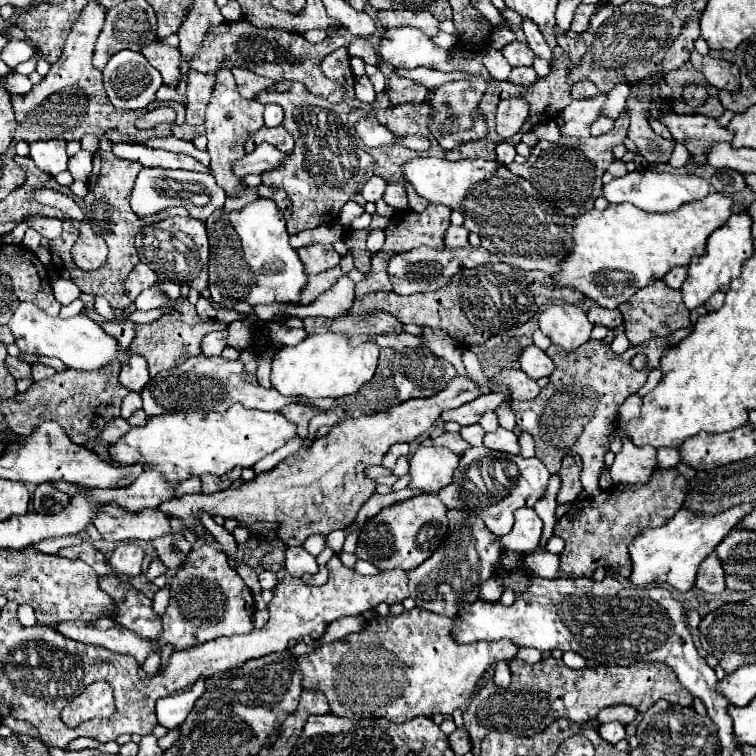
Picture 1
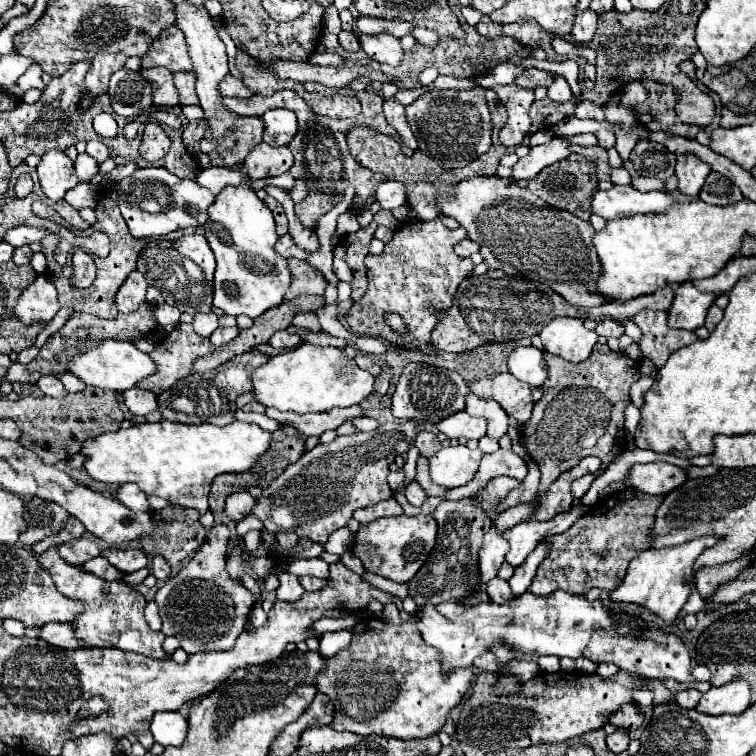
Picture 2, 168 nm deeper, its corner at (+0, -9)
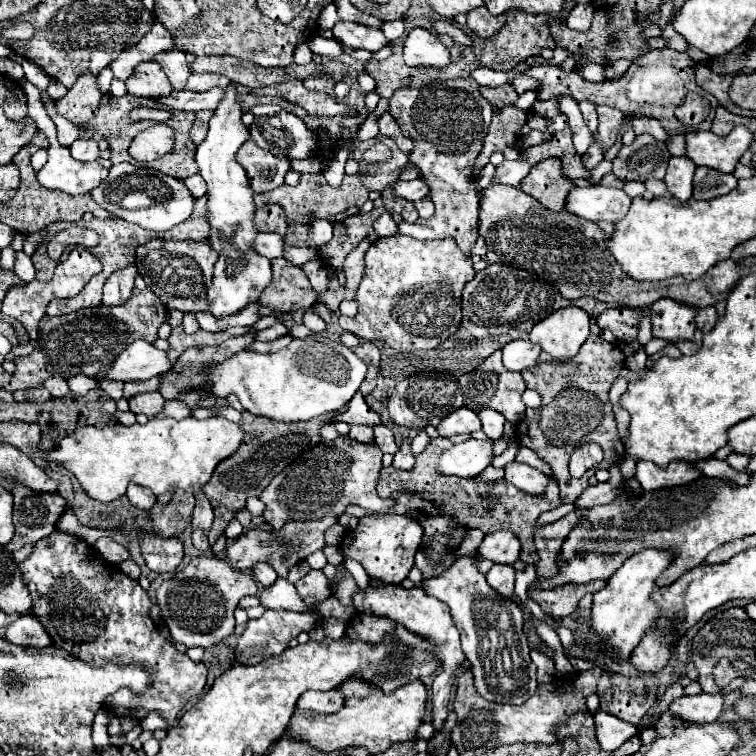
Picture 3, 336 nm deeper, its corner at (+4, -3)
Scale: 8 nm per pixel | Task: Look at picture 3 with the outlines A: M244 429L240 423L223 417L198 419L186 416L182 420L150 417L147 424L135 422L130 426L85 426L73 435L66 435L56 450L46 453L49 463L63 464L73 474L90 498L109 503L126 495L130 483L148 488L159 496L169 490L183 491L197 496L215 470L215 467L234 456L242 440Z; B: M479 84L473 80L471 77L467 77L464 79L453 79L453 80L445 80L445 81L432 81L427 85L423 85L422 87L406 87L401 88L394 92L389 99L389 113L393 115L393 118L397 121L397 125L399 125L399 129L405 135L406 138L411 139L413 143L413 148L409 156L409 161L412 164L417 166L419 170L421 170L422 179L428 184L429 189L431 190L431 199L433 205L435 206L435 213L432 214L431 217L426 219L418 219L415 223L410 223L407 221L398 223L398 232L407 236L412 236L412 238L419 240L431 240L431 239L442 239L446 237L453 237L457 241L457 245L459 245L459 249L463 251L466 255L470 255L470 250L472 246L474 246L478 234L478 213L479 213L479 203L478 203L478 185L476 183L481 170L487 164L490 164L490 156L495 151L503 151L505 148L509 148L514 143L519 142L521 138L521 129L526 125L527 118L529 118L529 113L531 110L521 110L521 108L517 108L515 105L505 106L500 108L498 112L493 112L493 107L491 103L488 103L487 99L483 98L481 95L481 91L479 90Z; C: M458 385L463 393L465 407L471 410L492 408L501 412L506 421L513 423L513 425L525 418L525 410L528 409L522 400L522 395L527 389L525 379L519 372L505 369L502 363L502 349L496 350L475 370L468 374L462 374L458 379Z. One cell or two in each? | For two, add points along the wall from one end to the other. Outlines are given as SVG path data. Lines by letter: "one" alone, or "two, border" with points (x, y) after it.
A: one
B: two, border (493, 113), (481, 149), (476, 155), (469, 175), (469, 179), (475, 182)
C: one

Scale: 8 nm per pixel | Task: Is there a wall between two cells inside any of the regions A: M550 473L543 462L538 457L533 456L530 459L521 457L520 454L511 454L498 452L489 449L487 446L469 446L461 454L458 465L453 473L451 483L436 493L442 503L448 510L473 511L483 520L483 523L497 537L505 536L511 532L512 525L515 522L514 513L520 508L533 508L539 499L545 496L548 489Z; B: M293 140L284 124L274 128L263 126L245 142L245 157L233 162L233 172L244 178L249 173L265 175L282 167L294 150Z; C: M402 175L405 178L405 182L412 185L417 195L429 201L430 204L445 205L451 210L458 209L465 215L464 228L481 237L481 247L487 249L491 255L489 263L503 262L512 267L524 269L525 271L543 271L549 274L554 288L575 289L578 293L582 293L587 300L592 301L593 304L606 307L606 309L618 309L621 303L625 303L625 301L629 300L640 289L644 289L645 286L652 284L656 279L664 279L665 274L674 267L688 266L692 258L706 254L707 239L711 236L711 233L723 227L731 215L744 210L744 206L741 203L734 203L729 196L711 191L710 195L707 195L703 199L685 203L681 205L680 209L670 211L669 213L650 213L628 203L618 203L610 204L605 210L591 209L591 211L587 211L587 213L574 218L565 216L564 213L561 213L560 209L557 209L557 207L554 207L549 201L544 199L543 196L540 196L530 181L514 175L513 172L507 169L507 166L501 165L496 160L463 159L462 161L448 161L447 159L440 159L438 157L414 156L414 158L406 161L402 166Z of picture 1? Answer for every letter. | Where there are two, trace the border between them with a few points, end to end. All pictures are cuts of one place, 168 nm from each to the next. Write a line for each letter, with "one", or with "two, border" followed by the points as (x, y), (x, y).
A: one
B: two, border (246, 152), (251, 151), (261, 142), (265, 141), (274, 144), (287, 154)
C: two, border (574, 218), (571, 228), (571, 247), (559, 262), (558, 269), (550, 276)

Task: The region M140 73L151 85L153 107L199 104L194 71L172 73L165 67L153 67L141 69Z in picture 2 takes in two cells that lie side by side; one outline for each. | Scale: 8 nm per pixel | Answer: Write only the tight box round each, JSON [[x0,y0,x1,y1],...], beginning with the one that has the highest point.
[[140,67,180,107],[173,71,199,105]]

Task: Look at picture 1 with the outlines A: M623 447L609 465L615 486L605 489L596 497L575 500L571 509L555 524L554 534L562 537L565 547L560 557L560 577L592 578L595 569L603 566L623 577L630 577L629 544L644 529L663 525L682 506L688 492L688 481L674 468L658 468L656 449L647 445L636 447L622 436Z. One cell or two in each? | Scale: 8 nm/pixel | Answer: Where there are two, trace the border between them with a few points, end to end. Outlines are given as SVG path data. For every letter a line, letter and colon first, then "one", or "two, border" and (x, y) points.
A: two, border (657, 467), (644, 483), (615, 484)

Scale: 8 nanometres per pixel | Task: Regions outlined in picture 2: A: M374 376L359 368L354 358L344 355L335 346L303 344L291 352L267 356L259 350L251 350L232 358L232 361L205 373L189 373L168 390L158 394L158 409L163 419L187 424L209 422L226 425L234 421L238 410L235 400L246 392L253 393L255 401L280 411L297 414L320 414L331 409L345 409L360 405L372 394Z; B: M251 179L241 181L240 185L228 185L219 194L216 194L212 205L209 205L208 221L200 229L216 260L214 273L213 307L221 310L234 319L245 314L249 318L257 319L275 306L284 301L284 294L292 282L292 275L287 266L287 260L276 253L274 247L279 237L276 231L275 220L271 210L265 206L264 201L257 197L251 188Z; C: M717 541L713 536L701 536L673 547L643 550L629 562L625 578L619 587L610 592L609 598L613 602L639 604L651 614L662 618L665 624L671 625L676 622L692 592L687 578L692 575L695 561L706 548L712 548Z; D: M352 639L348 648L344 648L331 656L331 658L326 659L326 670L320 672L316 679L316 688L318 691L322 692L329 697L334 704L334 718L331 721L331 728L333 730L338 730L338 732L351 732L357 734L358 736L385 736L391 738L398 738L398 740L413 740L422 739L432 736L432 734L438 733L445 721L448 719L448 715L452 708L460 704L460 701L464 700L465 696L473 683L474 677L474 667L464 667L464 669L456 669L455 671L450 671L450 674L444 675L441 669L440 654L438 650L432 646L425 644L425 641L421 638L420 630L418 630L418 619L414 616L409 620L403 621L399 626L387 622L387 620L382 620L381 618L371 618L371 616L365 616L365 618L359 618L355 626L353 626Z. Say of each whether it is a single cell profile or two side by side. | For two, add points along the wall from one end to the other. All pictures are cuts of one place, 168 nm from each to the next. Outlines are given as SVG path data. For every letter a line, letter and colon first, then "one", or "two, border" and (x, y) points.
A: two, border (269, 357), (266, 362), (259, 365), (250, 374), (250, 391)
B: one
C: one
D: one

